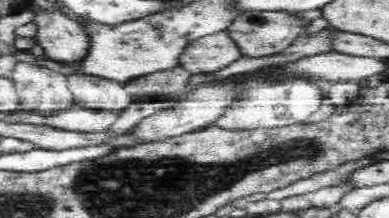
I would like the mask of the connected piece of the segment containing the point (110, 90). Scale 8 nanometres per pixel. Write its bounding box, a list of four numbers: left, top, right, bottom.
[68,74,133,117]

